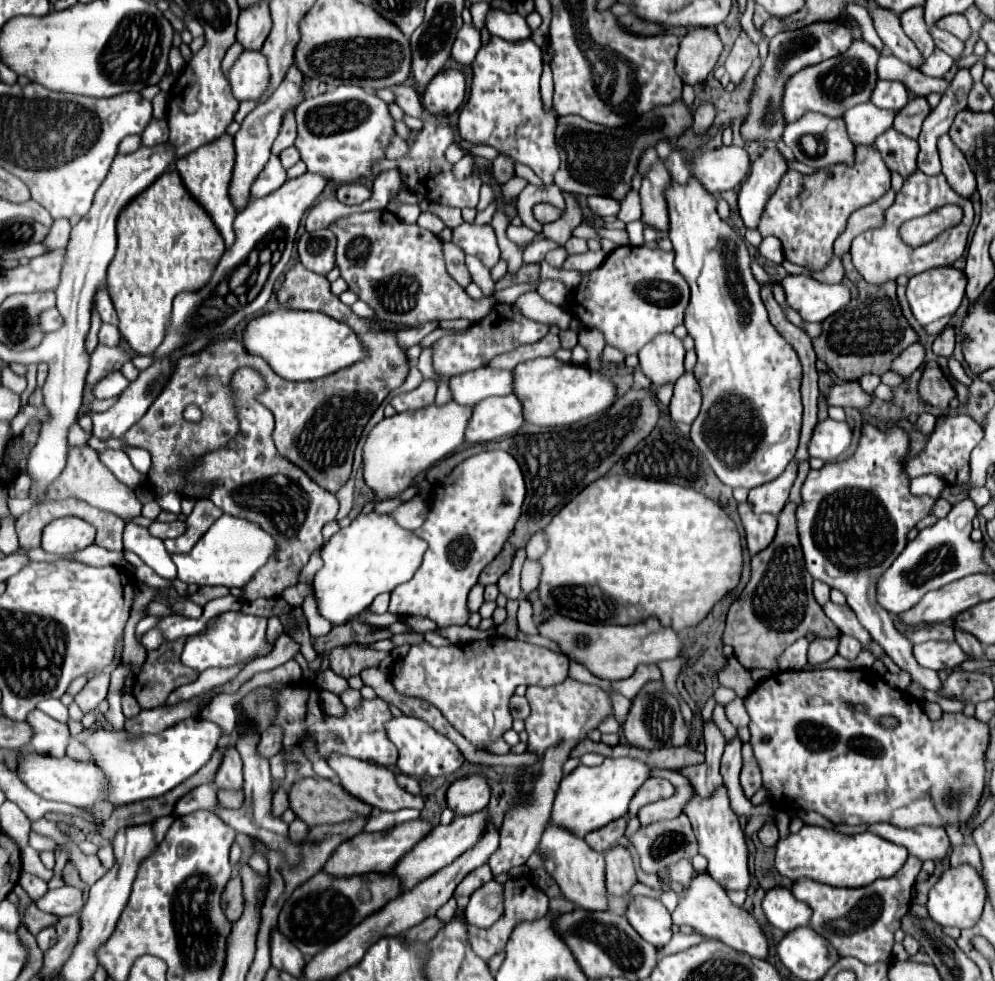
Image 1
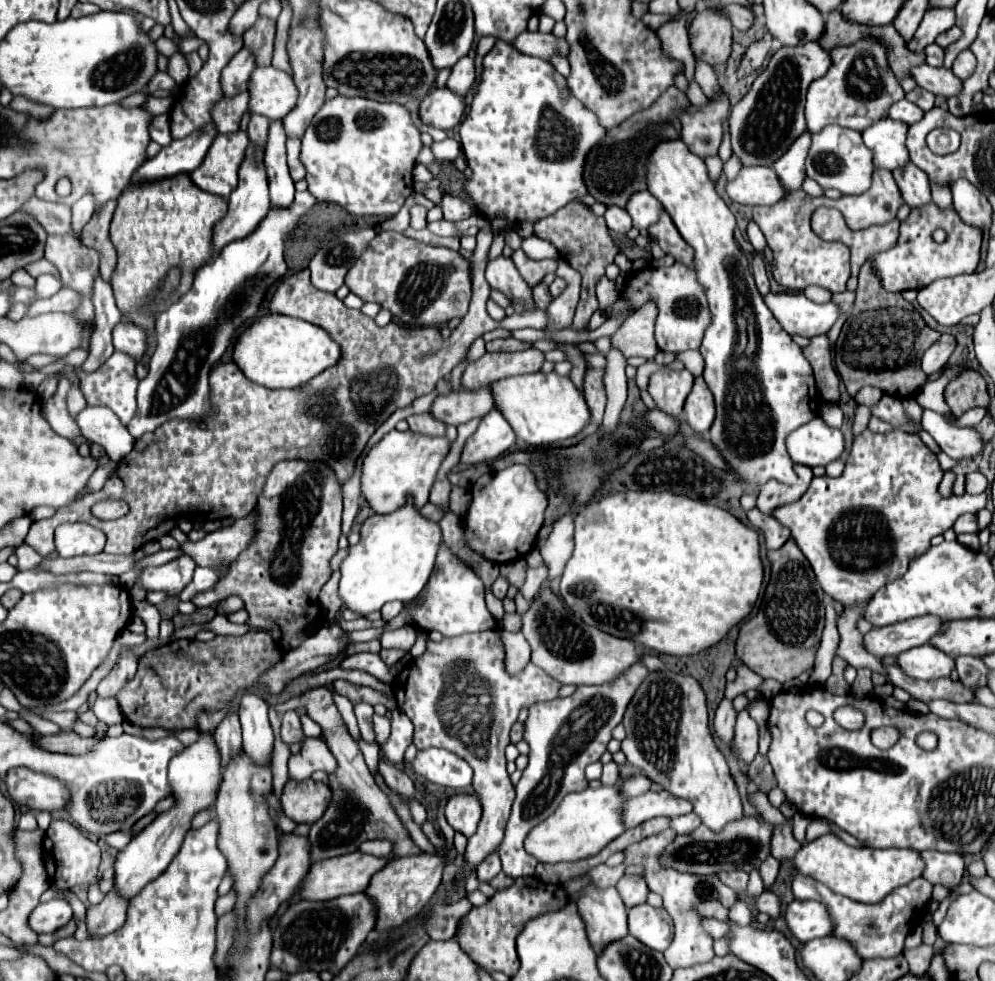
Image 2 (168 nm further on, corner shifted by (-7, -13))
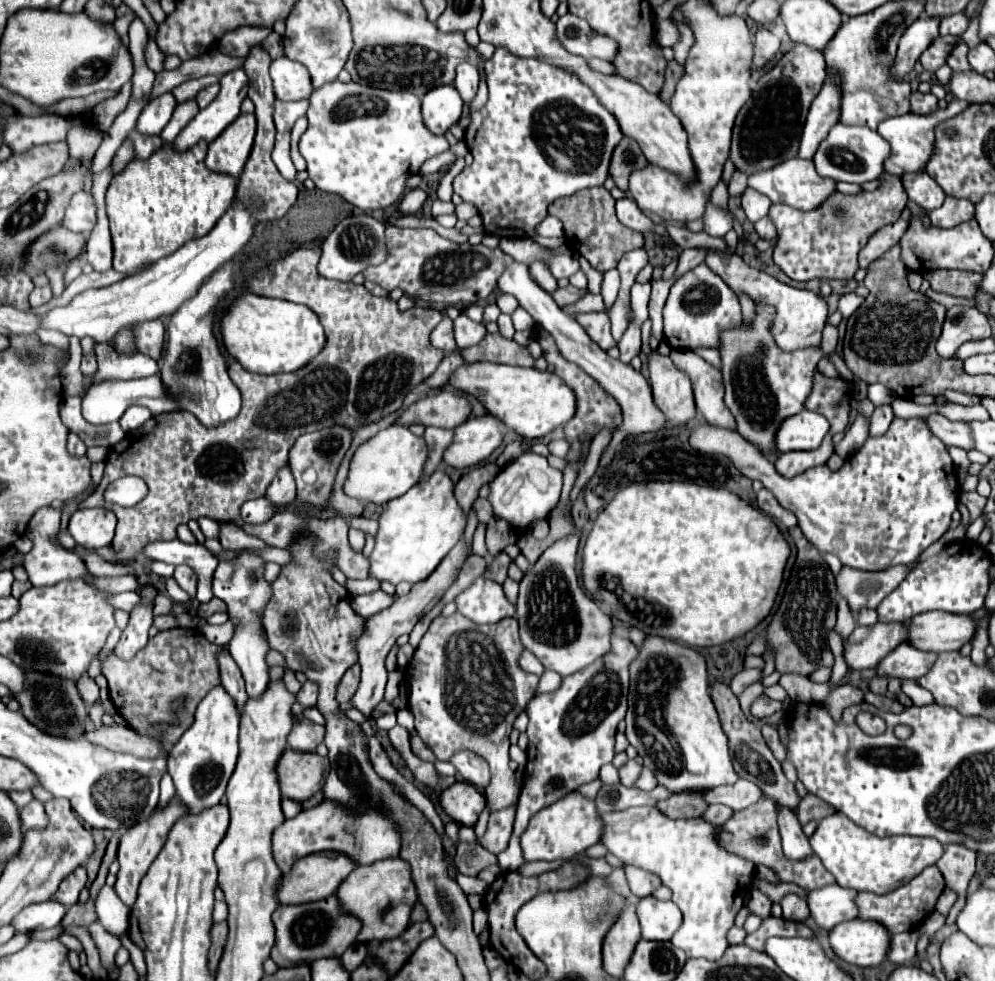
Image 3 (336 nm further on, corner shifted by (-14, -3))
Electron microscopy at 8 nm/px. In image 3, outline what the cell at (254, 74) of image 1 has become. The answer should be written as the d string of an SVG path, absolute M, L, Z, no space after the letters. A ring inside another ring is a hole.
M286 56L272 62L270 76L274 80L274 94L278 100L302 100L314 90L306 66Z

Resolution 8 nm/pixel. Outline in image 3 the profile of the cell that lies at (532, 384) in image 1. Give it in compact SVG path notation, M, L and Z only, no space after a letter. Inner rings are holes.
M462 364L456 368L456 372L452 372L448 384L478 398L488 414L498 416L510 430L528 440L546 436L554 428L566 424L576 412L574 392L554 372L540 372L536 368L504 364Z

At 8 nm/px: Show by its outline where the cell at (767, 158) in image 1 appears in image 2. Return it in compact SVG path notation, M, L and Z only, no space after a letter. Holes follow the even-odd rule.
M805 132L801 138L795 140L795 144L773 164L773 170L777 172L777 178L781 182L781 186L787 192L799 190L803 180L805 180L805 170L803 170L803 162L807 158L807 150L811 144L811 134Z

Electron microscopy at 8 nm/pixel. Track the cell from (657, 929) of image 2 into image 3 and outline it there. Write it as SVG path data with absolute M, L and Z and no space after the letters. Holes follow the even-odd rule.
M652 896L638 902L636 914L642 926L642 938L646 940L670 940L682 924L678 906L674 906L672 902L656 900Z

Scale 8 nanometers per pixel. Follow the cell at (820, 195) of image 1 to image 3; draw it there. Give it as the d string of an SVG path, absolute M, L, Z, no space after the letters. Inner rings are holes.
M882 174L882 188L870 194L830 196L818 210L802 212L786 204L772 204L768 216L778 228L778 242L774 246L774 262L784 270L792 280L806 282L812 278L838 278L850 280L858 270L858 252L866 246L866 240L886 224L892 224L900 218L908 196L902 188L900 178Z

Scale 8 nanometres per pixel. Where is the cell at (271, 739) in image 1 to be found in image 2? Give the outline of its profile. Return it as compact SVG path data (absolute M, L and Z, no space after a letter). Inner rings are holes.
M289 710L283 714L283 726L281 726L281 740L285 744L295 744L295 742L303 742L305 734L301 730L301 722L299 722L299 714L295 710Z

